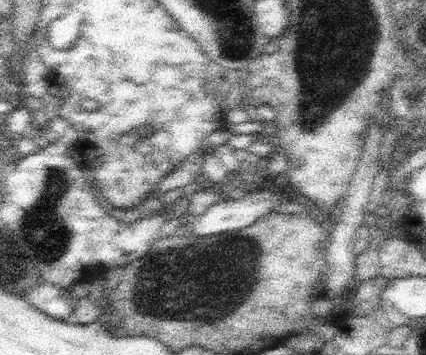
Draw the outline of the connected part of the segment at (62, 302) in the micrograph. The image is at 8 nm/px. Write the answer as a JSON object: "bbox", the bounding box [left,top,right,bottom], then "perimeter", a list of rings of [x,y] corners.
{"bbox":[26,281,76,320],"perimeter":[[[44,281],[29,288],[26,298],[30,304],[42,312],[57,319],[66,320],[74,310],[76,300],[70,294],[71,289],[63,289],[51,282]]]}

